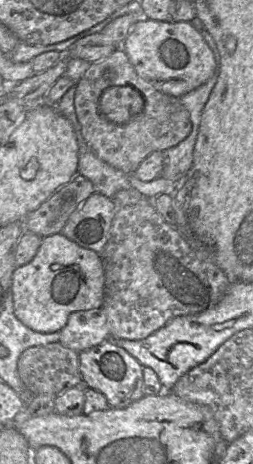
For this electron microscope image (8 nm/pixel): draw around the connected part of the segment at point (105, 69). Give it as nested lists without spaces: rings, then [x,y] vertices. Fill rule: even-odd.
[[[117,48],[108,57],[91,63],[75,85],[74,105],[84,142],[99,159],[128,175],[134,174],[140,163],[152,152],[164,151],[178,145],[192,130],[190,113],[180,97],[163,93],[141,78],[122,48]],[[126,85],[141,92],[144,109],[126,124],[118,125],[101,114],[99,100],[105,89]]]

